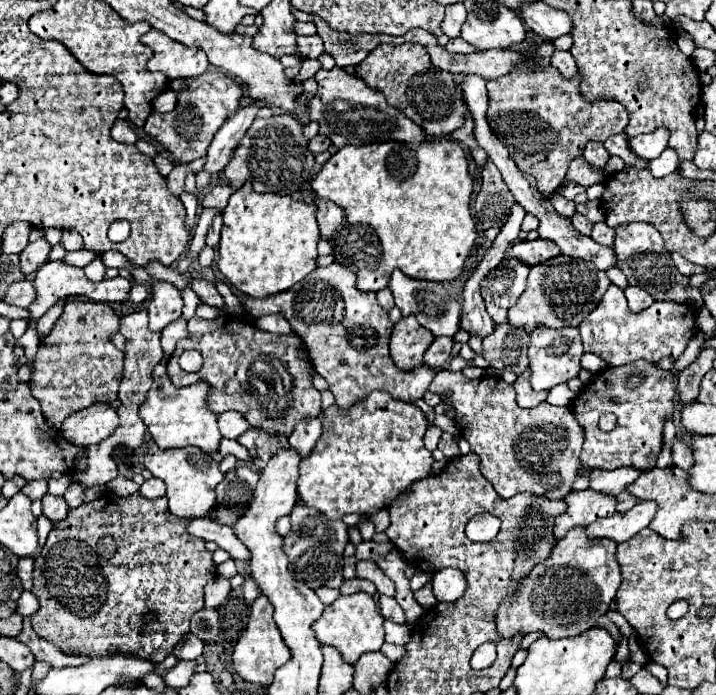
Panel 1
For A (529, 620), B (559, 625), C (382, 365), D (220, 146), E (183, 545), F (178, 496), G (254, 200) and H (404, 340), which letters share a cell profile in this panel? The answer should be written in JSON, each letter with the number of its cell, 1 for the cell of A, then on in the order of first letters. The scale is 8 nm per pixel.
{"A":1,"B":1,"C":2,"D":3,"E":4,"F":5,"G":6,"H":7}

